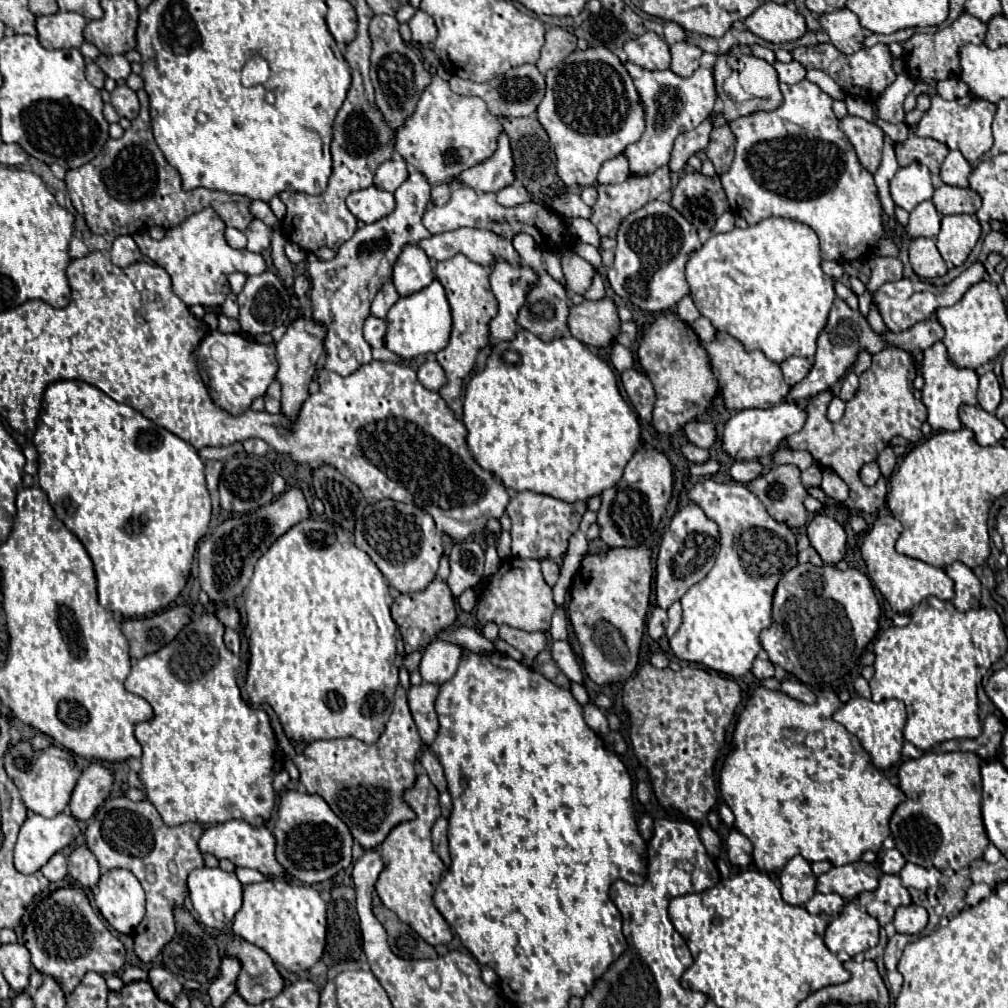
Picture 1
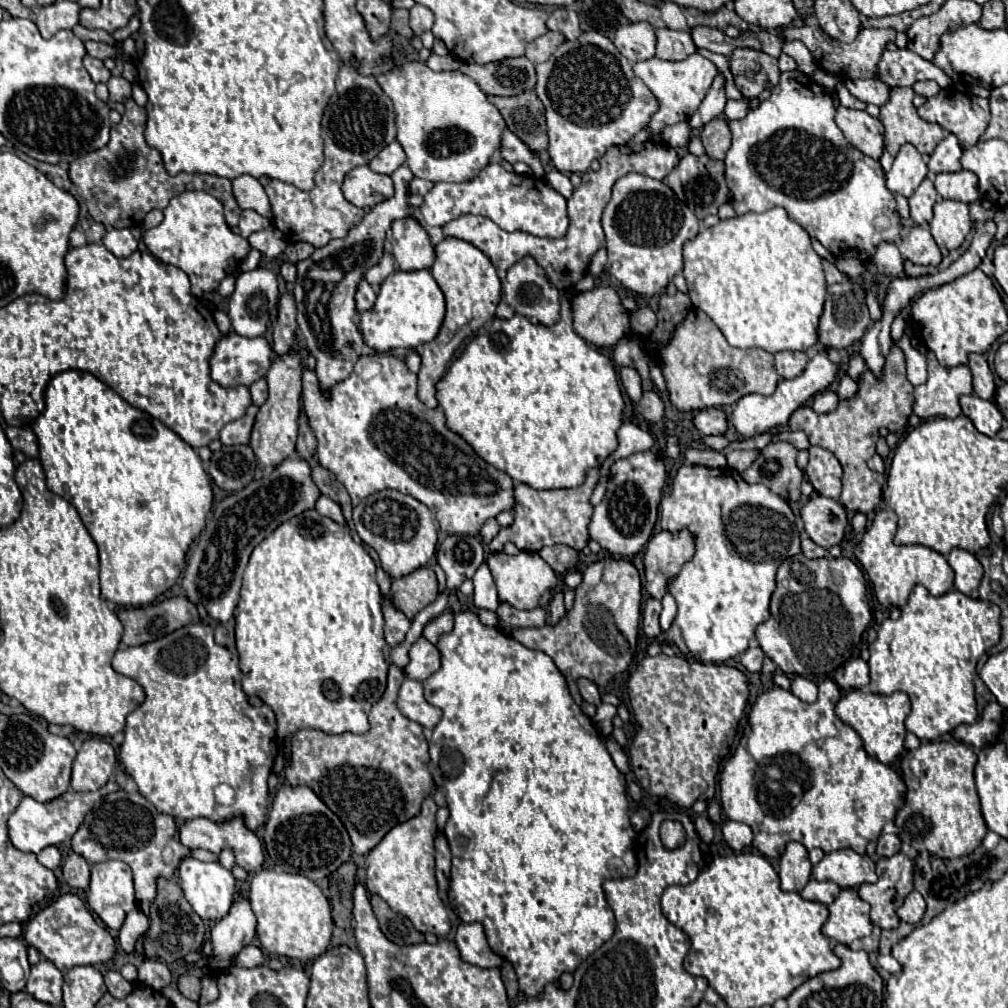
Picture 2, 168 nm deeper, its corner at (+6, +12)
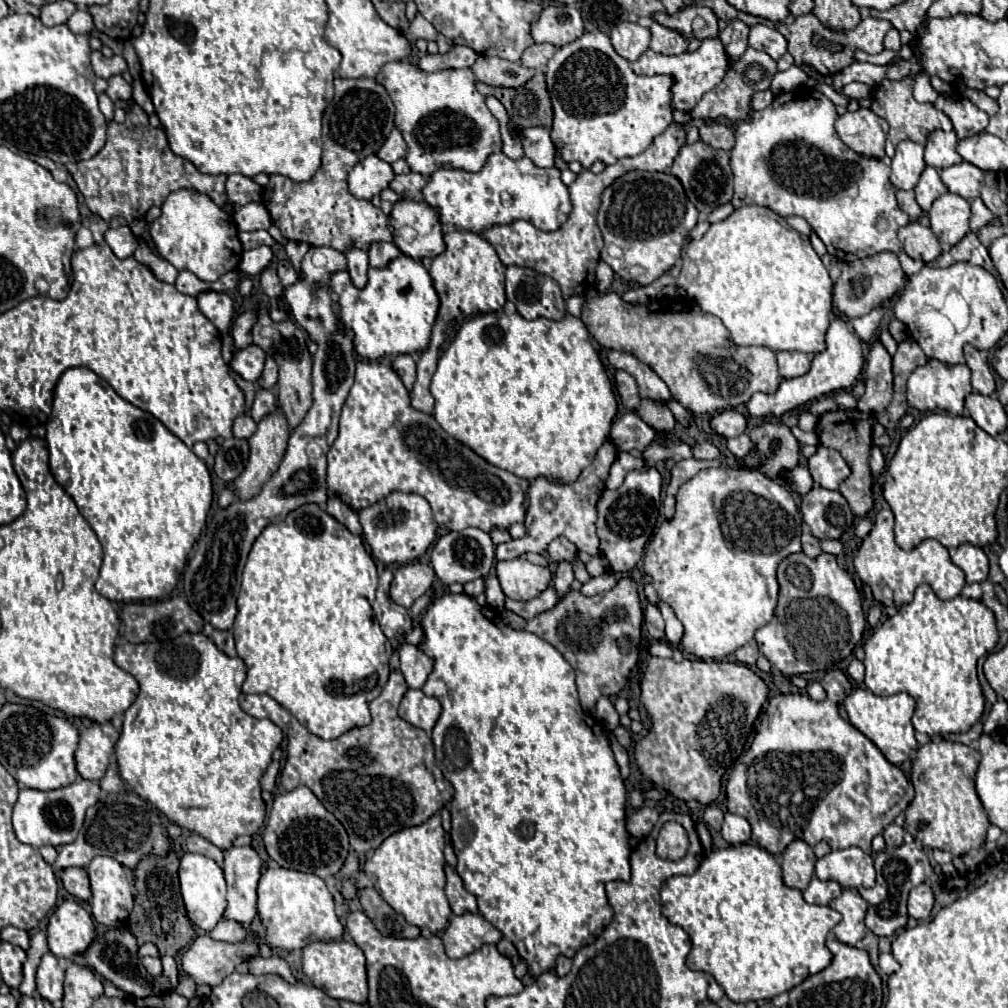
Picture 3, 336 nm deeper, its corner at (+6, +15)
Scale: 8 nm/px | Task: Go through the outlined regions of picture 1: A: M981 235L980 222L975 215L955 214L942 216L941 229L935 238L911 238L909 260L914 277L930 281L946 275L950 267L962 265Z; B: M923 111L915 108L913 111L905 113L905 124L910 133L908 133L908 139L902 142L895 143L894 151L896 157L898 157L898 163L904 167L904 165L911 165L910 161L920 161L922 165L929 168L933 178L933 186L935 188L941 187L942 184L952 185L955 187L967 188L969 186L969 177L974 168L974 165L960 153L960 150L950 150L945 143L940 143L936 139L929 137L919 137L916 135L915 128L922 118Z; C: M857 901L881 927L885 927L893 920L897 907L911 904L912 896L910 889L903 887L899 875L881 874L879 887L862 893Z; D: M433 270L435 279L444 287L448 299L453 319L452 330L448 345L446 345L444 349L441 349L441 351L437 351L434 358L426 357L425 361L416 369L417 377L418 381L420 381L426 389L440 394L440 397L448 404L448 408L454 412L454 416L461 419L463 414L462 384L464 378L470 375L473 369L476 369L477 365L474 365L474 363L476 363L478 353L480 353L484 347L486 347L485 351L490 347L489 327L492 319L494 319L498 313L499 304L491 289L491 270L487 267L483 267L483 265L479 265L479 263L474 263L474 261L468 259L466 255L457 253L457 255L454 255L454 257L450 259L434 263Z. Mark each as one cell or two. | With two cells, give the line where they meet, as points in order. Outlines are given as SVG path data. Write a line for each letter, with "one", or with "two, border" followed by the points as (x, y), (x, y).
A: two, border (935, 238), (934, 242), (939, 255), (950, 266)
B: two, border (950, 150), (943, 158), (938, 172), (938, 177), (943, 183)
C: one
D: two, border (434, 357), (445, 378), (437, 392)

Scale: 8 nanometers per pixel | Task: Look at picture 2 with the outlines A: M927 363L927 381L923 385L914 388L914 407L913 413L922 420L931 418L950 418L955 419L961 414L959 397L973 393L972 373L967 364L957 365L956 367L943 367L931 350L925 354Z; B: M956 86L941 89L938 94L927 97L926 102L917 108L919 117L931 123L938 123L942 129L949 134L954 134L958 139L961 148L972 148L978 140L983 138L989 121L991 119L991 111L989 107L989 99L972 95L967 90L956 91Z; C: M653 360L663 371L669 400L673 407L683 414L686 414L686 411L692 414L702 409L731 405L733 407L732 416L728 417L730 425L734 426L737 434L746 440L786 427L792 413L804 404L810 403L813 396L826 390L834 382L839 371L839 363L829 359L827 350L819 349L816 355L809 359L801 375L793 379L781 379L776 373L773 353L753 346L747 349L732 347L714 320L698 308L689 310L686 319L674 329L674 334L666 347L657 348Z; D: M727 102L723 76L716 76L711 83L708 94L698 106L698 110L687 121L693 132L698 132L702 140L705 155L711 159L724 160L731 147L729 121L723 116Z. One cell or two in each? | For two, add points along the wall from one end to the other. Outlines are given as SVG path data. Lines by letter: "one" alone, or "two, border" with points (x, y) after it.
A: one
B: one
C: two, border (781, 379), (769, 395), (744, 394), (732, 406)
D: two, border (722, 116), (715, 116), (697, 131)

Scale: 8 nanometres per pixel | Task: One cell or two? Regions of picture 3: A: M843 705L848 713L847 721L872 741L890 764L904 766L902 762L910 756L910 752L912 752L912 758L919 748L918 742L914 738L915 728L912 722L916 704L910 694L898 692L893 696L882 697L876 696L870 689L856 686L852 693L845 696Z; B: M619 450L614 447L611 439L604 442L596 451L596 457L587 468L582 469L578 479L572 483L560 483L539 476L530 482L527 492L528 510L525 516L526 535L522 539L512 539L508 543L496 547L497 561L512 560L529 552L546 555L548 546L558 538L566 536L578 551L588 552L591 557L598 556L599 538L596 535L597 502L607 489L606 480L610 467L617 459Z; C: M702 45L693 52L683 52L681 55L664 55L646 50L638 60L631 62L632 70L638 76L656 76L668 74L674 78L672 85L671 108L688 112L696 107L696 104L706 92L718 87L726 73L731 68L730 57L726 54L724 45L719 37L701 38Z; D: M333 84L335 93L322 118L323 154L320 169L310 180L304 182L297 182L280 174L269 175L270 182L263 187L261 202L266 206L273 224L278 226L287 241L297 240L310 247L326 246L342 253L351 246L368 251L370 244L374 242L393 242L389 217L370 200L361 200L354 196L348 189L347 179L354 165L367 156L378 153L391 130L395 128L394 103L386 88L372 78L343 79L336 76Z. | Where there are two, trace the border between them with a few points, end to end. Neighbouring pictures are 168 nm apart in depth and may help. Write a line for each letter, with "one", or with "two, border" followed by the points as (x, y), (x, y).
A: one
B: one
C: one
D: one

